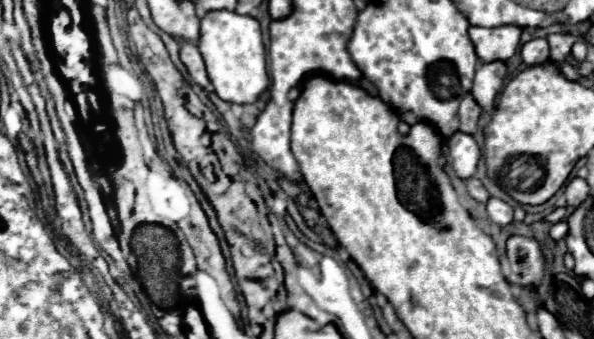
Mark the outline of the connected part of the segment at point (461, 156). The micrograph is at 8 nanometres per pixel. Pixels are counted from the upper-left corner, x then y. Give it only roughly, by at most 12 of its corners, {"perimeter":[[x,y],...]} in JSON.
{"perimeter":[[473,135],[449,137],[449,159],[461,179],[473,177],[479,145]]}

